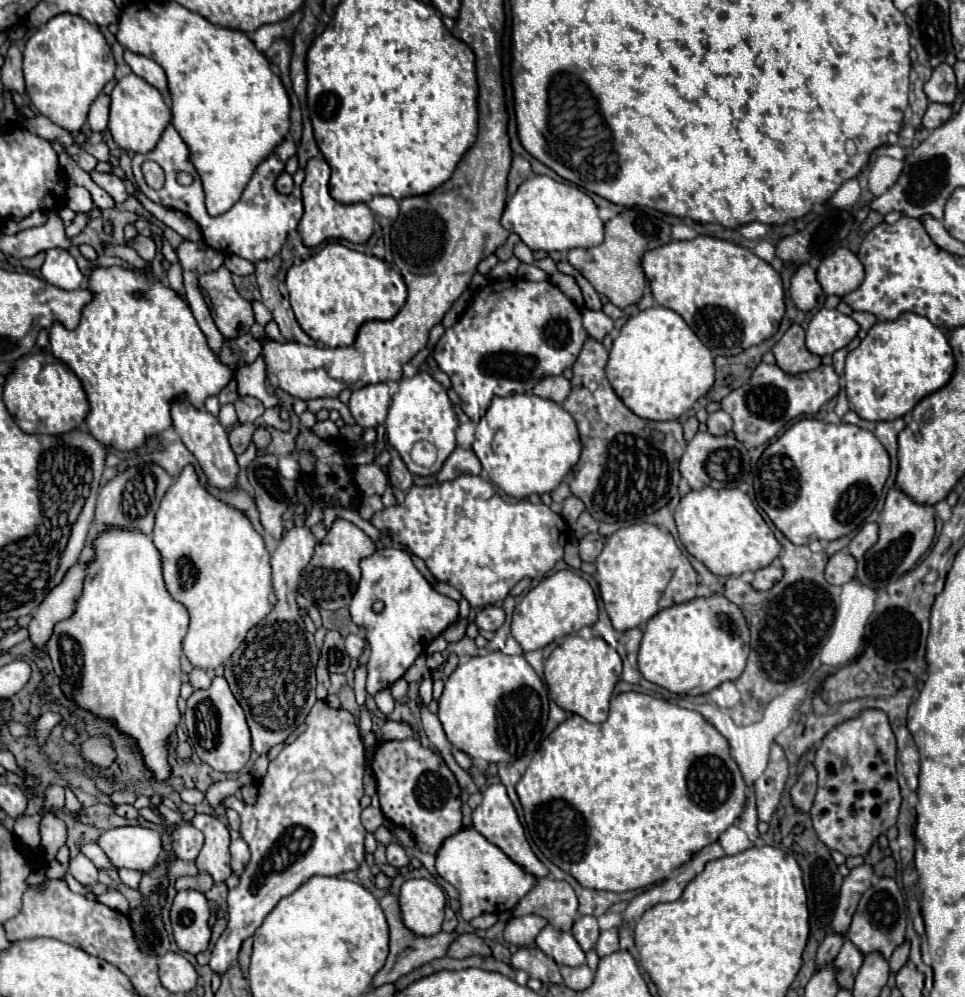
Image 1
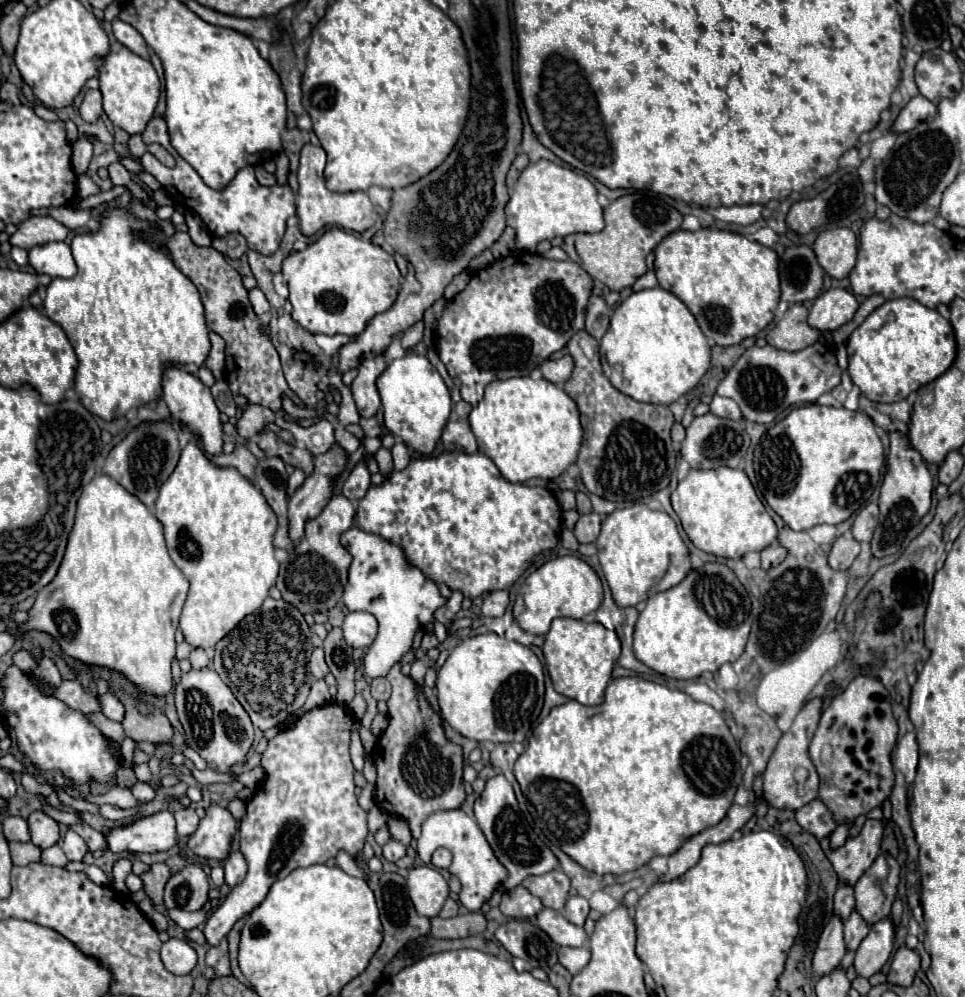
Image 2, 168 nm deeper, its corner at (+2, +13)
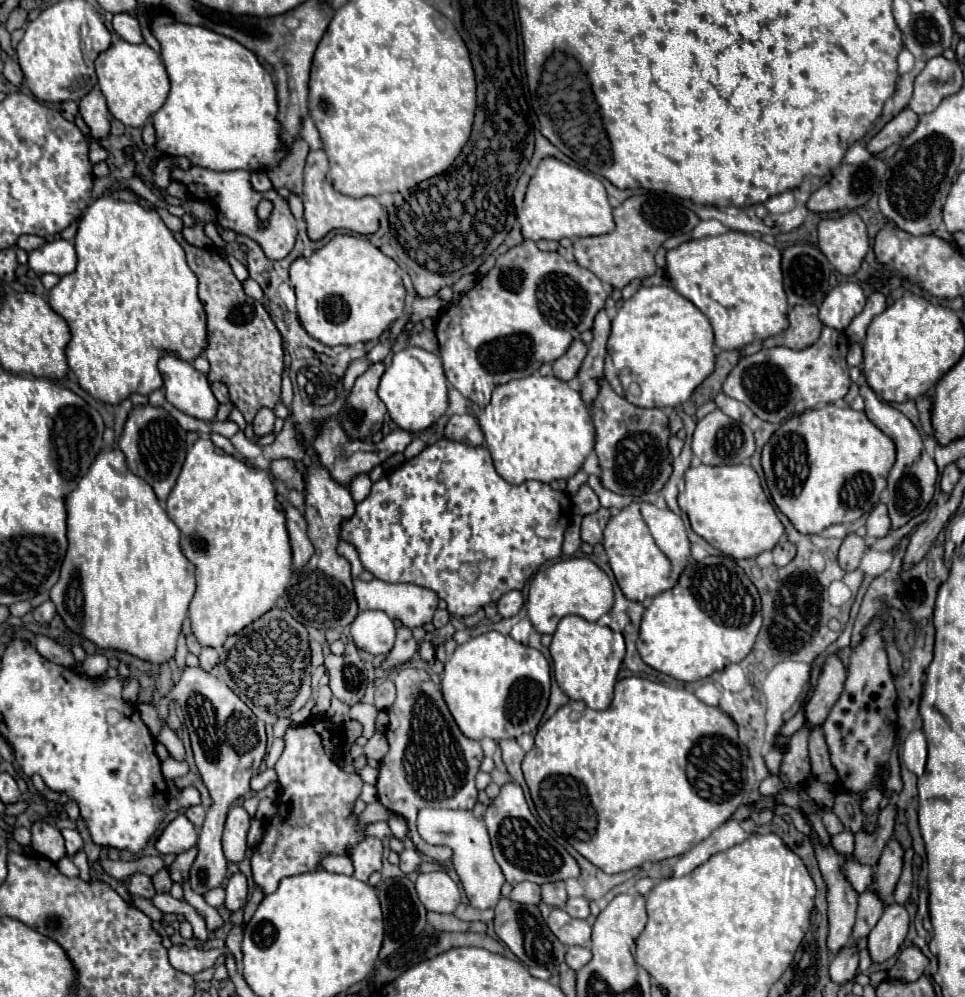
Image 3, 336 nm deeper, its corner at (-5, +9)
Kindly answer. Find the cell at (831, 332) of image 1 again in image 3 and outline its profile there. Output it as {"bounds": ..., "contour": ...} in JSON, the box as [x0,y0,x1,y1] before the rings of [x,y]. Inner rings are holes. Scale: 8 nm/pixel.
{"bounds":[820,282,864,330],"contour":[[[840,282],[826,294],[820,306],[820,320],[830,328],[844,330],[854,320],[854,316],[862,312],[864,304],[864,290],[856,282]]]}

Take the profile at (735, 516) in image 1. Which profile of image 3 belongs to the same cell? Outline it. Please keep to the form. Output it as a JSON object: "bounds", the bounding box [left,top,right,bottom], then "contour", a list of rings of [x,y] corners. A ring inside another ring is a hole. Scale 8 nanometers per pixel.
{"bounds":[678,464,784,560],"contour":[[[698,464],[686,470],[684,482],[686,488],[678,496],[678,504],[688,514],[692,530],[734,560],[754,558],[766,550],[772,550],[784,534],[784,526],[766,498],[760,478],[752,466],[730,464],[712,468]]]}

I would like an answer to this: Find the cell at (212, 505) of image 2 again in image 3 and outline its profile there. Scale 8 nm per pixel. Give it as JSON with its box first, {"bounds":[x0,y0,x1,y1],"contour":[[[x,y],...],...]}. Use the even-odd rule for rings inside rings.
{"bounds":[166,436,292,648],"contour":[[[200,436],[186,454],[182,472],[172,488],[166,512],[180,528],[180,546],[184,556],[196,566],[196,594],[190,602],[192,632],[202,646],[222,648],[228,636],[234,636],[252,620],[276,606],[276,600],[286,592],[292,576],[292,548],[286,530],[282,504],[276,500],[274,480],[268,470],[248,466],[244,460],[218,454],[208,436]]]}

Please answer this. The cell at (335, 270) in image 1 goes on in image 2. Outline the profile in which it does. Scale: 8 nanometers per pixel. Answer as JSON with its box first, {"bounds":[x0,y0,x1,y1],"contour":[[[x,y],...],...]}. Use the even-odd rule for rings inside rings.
{"bounds":[283,228,401,336],"contour":[[[339,228],[327,230],[317,242],[283,260],[293,320],[311,334],[357,336],[367,322],[395,302],[401,272],[391,254],[371,241],[361,240]]]}

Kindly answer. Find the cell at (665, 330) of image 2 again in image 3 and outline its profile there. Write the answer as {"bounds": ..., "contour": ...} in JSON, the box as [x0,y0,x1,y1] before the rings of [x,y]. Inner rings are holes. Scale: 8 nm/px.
{"bounds":[608,284,714,408],"contour":[[[662,284],[662,286],[642,286],[632,298],[624,300],[622,308],[618,310],[616,318],[612,320],[612,332],[610,332],[610,338],[608,338],[608,366],[614,366],[614,372],[616,372],[618,380],[620,380],[620,384],[622,384],[622,394],[624,394],[624,398],[626,398],[630,404],[634,404],[634,406],[638,406],[638,408],[680,406],[682,402],[686,402],[686,400],[692,396],[692,392],[696,390],[696,386],[700,386],[702,380],[714,370],[714,352],[712,352],[712,348],[714,348],[712,326],[710,326],[708,318],[706,318],[690,300],[686,300],[684,296],[680,296],[680,294],[678,294],[672,286],[668,286],[668,284]]]}

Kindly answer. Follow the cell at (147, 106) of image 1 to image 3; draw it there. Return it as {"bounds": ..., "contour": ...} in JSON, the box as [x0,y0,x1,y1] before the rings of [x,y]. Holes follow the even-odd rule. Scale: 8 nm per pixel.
{"bounds":[96,40,170,128],"contour":[[[118,40],[96,58],[96,76],[102,94],[106,96],[110,114],[124,126],[142,128],[144,122],[162,108],[168,98],[170,82],[160,56],[148,44],[130,44]]]}

